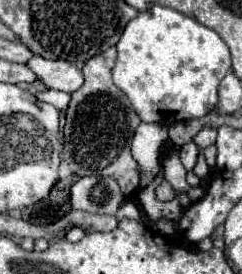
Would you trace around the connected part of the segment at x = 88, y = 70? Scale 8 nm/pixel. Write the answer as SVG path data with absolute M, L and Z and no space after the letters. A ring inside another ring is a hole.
M115 47L99 53L97 57L91 57L83 65L83 77L85 83L81 89L77 89L71 95L71 103L67 107L65 115L65 141L61 157L69 163L71 171L75 175L103 175L113 177L125 199L129 199L137 191L137 181L141 177L139 165L131 157L131 139L141 123L135 109L129 105L129 99L125 93L121 93L113 81L111 71L117 59Z

